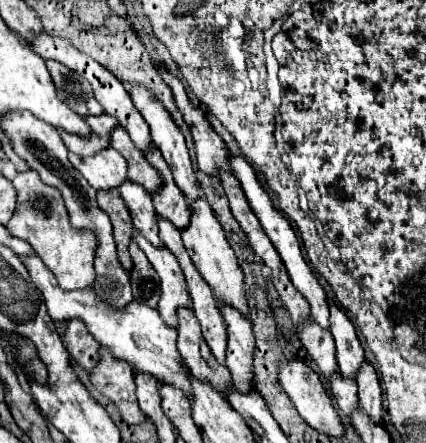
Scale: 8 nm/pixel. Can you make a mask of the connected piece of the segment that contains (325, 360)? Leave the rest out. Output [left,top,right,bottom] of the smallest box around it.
[298,316,338,378]

